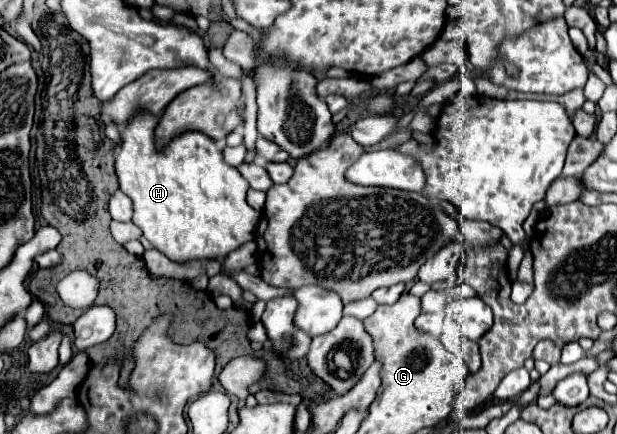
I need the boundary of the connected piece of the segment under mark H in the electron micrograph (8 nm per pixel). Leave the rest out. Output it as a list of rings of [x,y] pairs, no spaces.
[[[138,113],[122,131],[122,145],[116,151],[116,173],[120,179],[120,189],[134,201],[132,223],[142,229],[150,245],[162,251],[174,263],[188,261],[208,261],[226,259],[226,255],[238,249],[242,243],[254,239],[258,227],[258,211],[246,203],[246,191],[250,185],[246,179],[222,159],[222,147],[206,137],[204,133],[182,133],[164,151],[154,147],[154,129],[158,117],[148,113]]]

